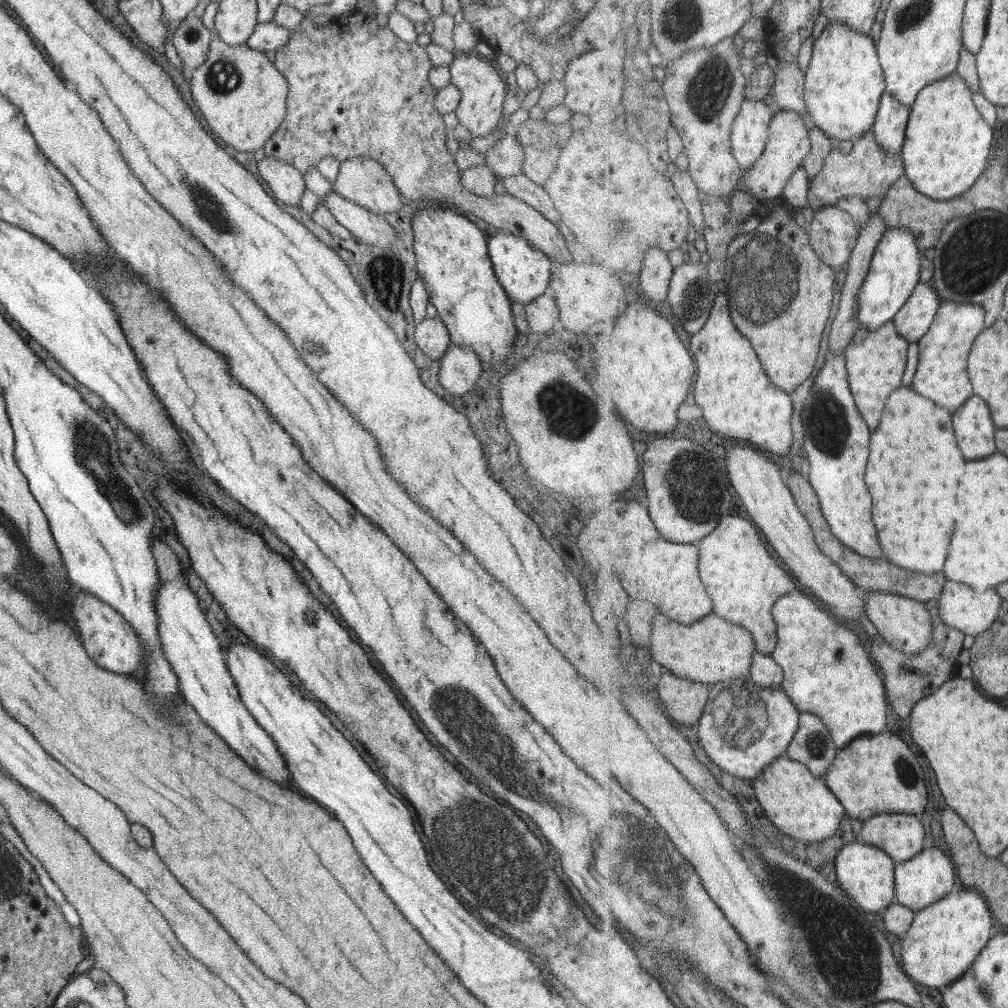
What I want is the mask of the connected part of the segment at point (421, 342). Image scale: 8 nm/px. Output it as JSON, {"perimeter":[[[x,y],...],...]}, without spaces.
{"perimeter":[[[439,316],[420,321],[412,339],[428,360],[440,360],[452,345],[446,325]]]}

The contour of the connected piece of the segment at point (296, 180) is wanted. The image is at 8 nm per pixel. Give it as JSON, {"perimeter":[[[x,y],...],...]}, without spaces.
{"perimeter":[[[262,155],[258,170],[278,200],[288,205],[300,204],[306,186],[299,170],[289,163],[265,155]]]}

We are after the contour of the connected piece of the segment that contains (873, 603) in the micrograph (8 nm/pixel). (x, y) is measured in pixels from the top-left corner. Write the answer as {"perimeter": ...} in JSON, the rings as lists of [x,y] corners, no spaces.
{"perimeter":[[[866,591],[866,601],[868,601],[868,616],[879,633],[886,636],[896,648],[908,654],[918,654],[934,642],[934,619],[925,601],[882,591]]]}

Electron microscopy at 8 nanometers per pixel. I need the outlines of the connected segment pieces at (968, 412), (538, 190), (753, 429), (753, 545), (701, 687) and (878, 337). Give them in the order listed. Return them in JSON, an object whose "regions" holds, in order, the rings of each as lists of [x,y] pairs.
{"regions":[[[[976,394],[956,414],[956,430],[960,446],[968,458],[986,458],[996,454],[999,448],[1000,426],[988,400]]],[[[524,173],[503,177],[502,182],[508,194],[530,204],[535,210],[542,213],[546,219],[552,220],[552,223],[555,220],[560,220],[560,215],[545,189],[541,185],[534,183]]],[[[719,293],[712,318],[707,327],[692,338],[691,351],[700,360],[700,376],[696,384],[696,404],[704,410],[710,426],[728,436],[739,440],[752,440],[762,448],[790,454],[796,439],[794,416],[796,406],[792,392],[774,384],[775,381],[764,368],[758,350],[752,340],[743,334],[733,317],[730,295]]],[[[730,516],[708,538],[702,539],[702,576],[715,600],[716,612],[750,629],[760,651],[773,655],[780,644],[780,624],[774,607],[787,594],[798,590],[796,580],[766,546],[761,528],[742,516]]],[[[674,672],[663,674],[659,688],[668,714],[695,727],[712,700],[712,690],[711,683],[682,678]]],[[[892,319],[879,330],[872,331],[862,327],[847,350],[848,370],[857,404],[874,430],[880,428],[882,424],[882,418],[884,418],[892,393],[904,387],[904,376],[908,370],[908,360],[910,360],[908,356],[910,344],[911,341],[898,331],[896,321]]]]}

